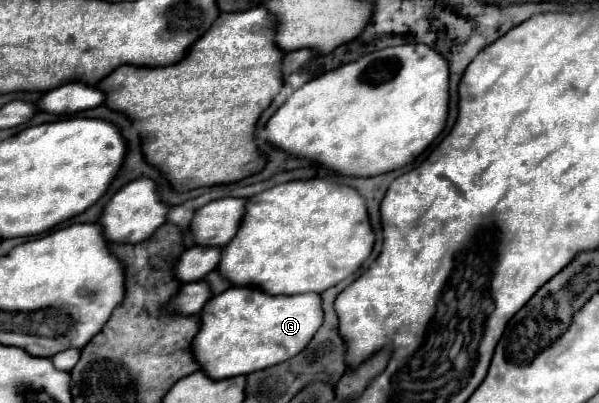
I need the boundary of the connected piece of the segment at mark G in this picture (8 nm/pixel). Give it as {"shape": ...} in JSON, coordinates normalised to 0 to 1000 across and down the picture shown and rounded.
{"shape":[[[382,712],[369,732],[352,737],[352,747],[336,772],[336,816],[322,851],[326,891],[336,896],[339,921],[356,940],[379,940],[389,931],[416,931],[432,916],[449,916],[452,906],[482,896],[526,836],[526,816],[539,806],[539,757],[533,727],[506,732],[449,732],[429,712]]]}

